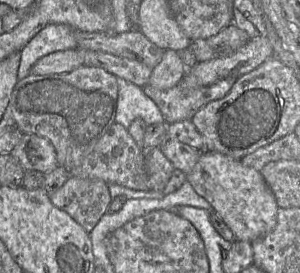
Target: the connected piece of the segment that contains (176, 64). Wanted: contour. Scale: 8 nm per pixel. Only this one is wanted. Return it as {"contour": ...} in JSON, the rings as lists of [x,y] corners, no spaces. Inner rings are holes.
{"contour":[[[165,50],[162,60],[152,71],[148,85],[158,90],[168,90],[181,82],[186,71],[180,53]]]}

